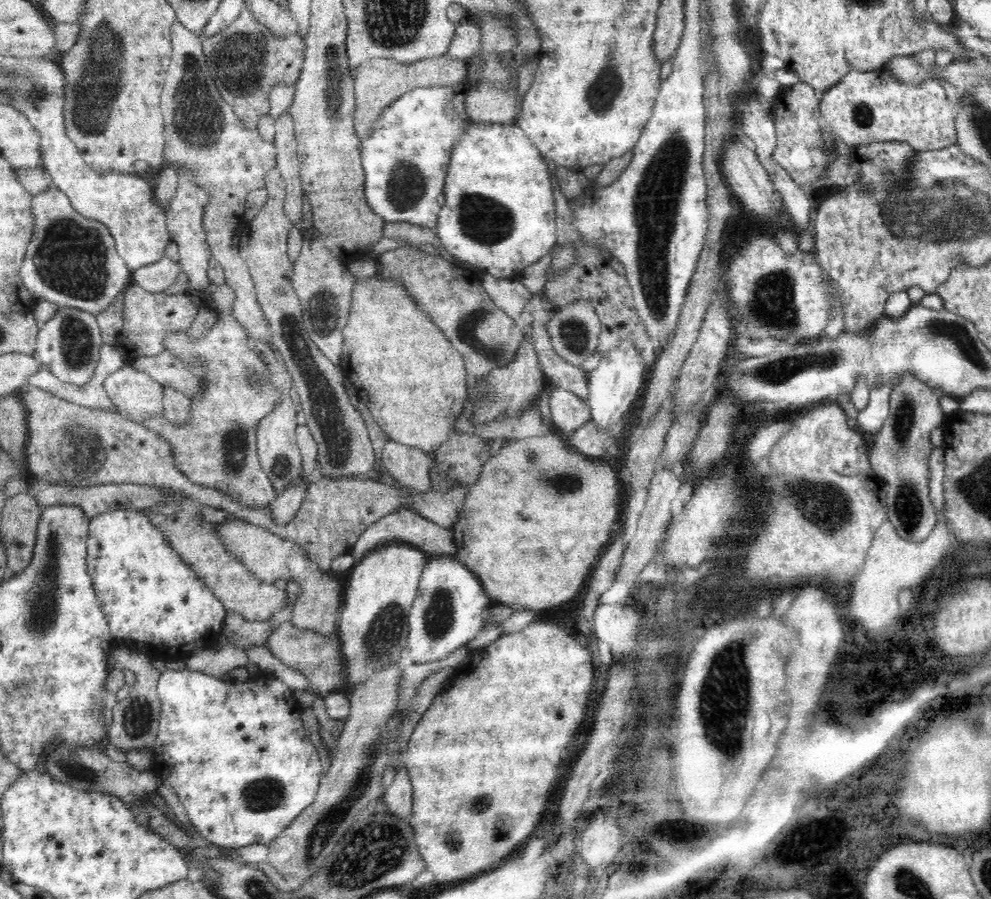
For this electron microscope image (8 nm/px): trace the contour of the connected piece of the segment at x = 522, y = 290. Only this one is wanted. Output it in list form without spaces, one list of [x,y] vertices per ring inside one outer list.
[[[488,273],[479,274],[479,279],[482,288],[486,289],[496,306],[506,312],[512,320],[519,322],[522,310],[531,302],[533,294],[530,290],[519,280],[497,279]]]

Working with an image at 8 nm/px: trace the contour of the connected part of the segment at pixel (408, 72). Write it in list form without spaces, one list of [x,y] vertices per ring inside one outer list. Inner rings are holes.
[[[450,55],[417,60],[412,64],[401,64],[388,57],[374,57],[365,60],[360,64],[360,68],[356,69],[355,78],[356,112],[354,120],[358,139],[364,142],[364,140],[368,140],[368,136],[372,136],[373,122],[402,94],[406,94],[416,87],[458,85],[463,82],[468,72],[467,61],[450,57]]]

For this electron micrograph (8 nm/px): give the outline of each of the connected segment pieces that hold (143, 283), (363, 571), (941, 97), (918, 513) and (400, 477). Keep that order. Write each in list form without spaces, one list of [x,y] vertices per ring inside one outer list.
[[[164,255],[158,262],[133,271],[132,280],[148,292],[162,292],[176,282],[181,271],[181,265]]]
[[[392,544],[381,546],[378,550],[370,552],[364,560],[356,562],[350,572],[350,585],[344,592],[343,609],[340,613],[337,632],[342,651],[342,663],[346,664],[346,688],[340,691],[346,695],[364,684],[370,675],[378,669],[387,667],[390,663],[405,663],[407,661],[407,640],[409,637],[409,615],[415,599],[418,581],[422,578],[422,570],[428,555],[422,550],[408,544]]]
[[[883,66],[874,72],[850,72],[829,89],[819,103],[824,151],[828,155],[835,150],[836,139],[853,149],[871,142],[906,141],[919,152],[942,150],[957,144],[955,111],[937,80],[909,86],[890,77]]]
[[[904,374],[898,384],[894,384],[890,392],[889,416],[881,429],[871,437],[872,443],[867,444],[870,455],[870,466],[876,478],[880,481],[883,491],[886,493],[887,513],[889,521],[894,525],[896,532],[906,541],[920,544],[936,526],[936,510],[930,498],[930,470],[928,469],[928,458],[936,447],[930,436],[935,428],[946,421],[946,414],[941,409],[940,392],[918,380],[913,374]]]
[[[388,437],[382,450],[382,462],[385,472],[400,485],[418,492],[428,492],[432,488],[429,474],[434,460],[426,451],[400,444]]]

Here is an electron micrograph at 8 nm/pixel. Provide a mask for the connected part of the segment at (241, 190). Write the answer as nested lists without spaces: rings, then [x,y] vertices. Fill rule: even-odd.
[[[176,20],[172,23],[171,26],[171,45],[172,45],[172,52],[171,52],[171,61],[170,61],[170,68],[168,72],[168,76],[166,78],[164,90],[162,92],[162,98],[160,98],[161,103],[161,109],[163,114],[163,121],[164,121],[164,129],[165,129],[165,140],[166,144],[163,148],[163,156],[165,158],[168,158],[168,162],[172,164],[172,166],[176,166],[178,168],[178,164],[180,162],[184,162],[184,164],[188,164],[188,169],[192,169],[194,171],[194,181],[198,183],[198,185],[202,185],[208,193],[210,193],[210,203],[206,206],[206,209],[204,210],[204,218],[202,218],[202,225],[204,225],[204,229],[206,229],[206,240],[209,244],[209,247],[211,248],[211,253],[213,254],[214,258],[217,260],[217,262],[222,266],[223,268],[223,274],[225,275],[225,284],[229,285],[234,289],[234,294],[236,295],[236,298],[234,298],[234,304],[232,304],[232,315],[234,315],[234,318],[243,326],[245,331],[248,331],[252,337],[255,338],[255,340],[266,340],[266,343],[274,349],[274,351],[278,351],[277,348],[275,348],[276,345],[274,345],[274,341],[272,341],[272,335],[270,330],[270,325],[267,323],[266,318],[264,318],[262,307],[259,305],[256,291],[254,288],[253,280],[250,276],[249,268],[246,266],[246,263],[244,262],[244,259],[240,257],[239,251],[236,251],[234,247],[232,247],[232,240],[235,238],[235,230],[238,224],[242,220],[244,220],[243,216],[246,210],[246,198],[247,194],[249,192],[252,192],[254,190],[258,190],[260,188],[265,188],[266,181],[264,178],[266,178],[266,172],[270,172],[274,166],[277,166],[276,157],[275,157],[275,146],[272,142],[266,142],[264,141],[258,132],[258,130],[254,131],[248,131],[246,128],[246,125],[244,125],[241,120],[237,118],[235,115],[234,109],[230,107],[230,104],[225,103],[224,99],[222,99],[222,95],[220,95],[220,92],[218,91],[218,88],[216,87],[216,84],[214,83],[214,80],[212,79],[212,76],[209,74],[209,69],[207,68],[207,63],[205,59],[205,54],[203,53],[203,41],[199,38],[199,36],[192,32],[191,30],[188,30],[180,21]]]

